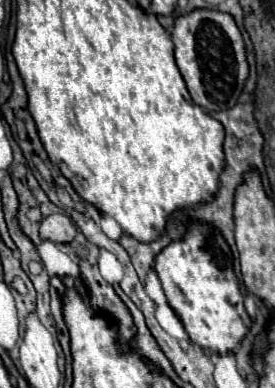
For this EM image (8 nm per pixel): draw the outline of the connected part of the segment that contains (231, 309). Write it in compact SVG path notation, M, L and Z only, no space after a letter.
M200 221L190 223L186 237L178 243L170 243L156 257L154 271L192 343L212 353L232 353L248 335L252 319L244 309L244 295L232 269L232 253L212 225Z

